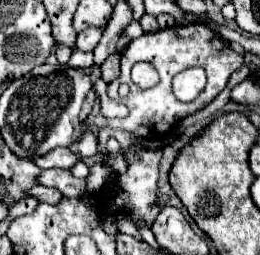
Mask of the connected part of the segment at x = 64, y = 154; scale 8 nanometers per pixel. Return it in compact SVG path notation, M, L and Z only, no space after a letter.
M54 148L48 154L34 158L34 164L40 168L64 168L64 170L68 170L76 160L78 160L78 156L70 148Z

